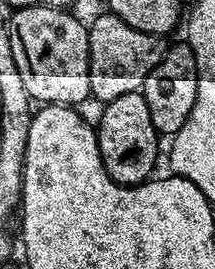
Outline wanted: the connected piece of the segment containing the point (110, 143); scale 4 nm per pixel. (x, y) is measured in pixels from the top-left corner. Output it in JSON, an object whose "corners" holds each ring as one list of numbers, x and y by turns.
{"corners":[[141,91,120,94,120,98,105,101,102,117,96,120,100,158,117,184,144,184,155,175,154,163,158,160,160,133,152,126,152,114,148,114,148,102]]}

